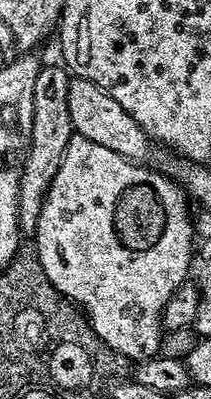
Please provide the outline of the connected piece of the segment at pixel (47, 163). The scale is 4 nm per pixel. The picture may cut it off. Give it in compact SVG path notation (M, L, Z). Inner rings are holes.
M62 65L43 66L42 72L36 77L36 93L32 96L32 129L24 152L26 164L20 167L18 176L18 226L23 232L37 232L40 209L50 188L50 180L56 177L68 149L70 136L74 134L74 126L68 113L70 81L67 68Z

